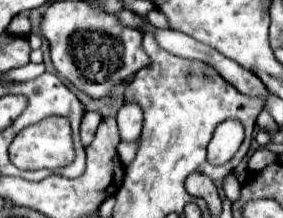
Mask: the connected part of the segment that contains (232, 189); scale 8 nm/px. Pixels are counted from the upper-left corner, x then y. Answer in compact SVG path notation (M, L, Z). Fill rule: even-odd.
M228 176L224 180L224 192L226 192L226 196L228 196L230 202L236 202L238 200L238 196L240 196L240 184L238 184L236 176Z

